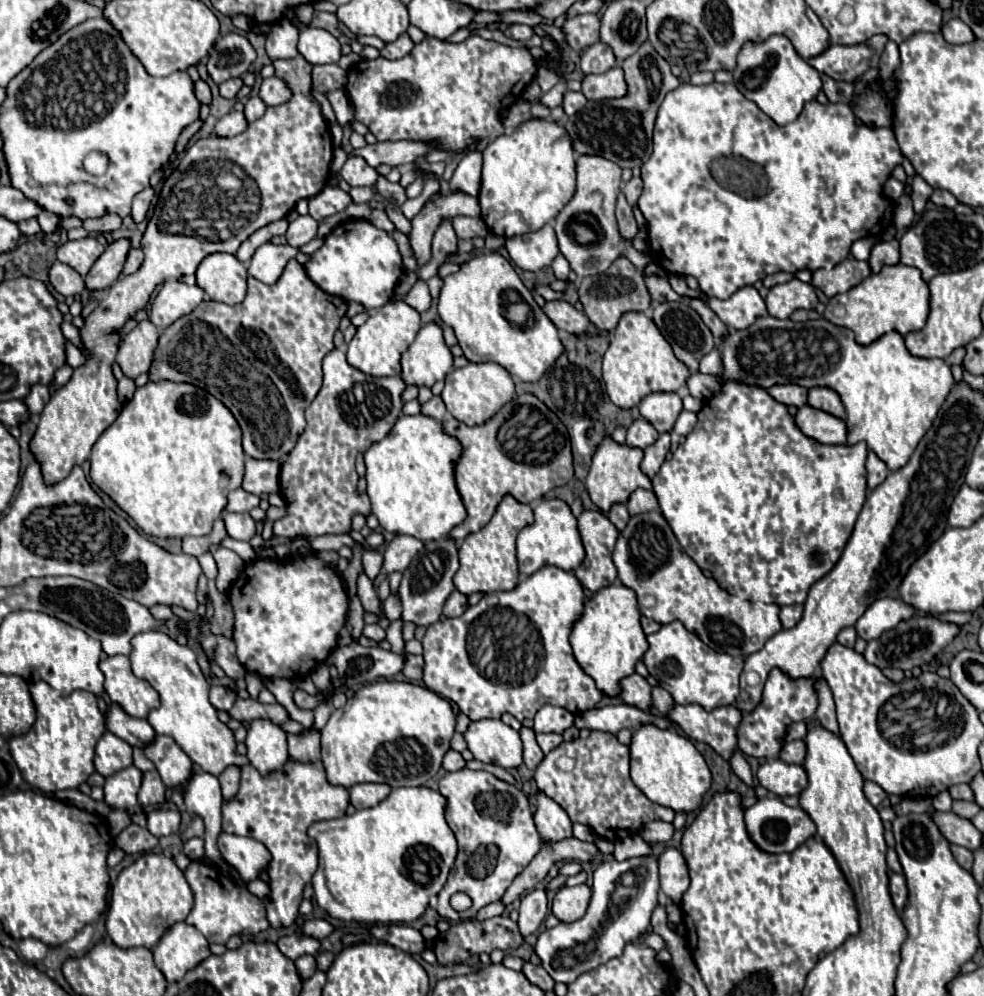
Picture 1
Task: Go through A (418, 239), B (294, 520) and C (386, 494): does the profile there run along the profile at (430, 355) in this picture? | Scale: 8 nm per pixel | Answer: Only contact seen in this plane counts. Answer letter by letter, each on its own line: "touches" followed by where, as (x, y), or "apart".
A: apart
B: touches (402, 380)
C: apart

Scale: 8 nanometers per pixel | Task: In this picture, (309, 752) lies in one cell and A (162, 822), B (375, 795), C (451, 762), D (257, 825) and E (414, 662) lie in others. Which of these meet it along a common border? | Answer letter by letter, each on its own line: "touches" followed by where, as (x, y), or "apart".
A: apart
B: apart
C: apart
D: touches (304, 762)
E: apart

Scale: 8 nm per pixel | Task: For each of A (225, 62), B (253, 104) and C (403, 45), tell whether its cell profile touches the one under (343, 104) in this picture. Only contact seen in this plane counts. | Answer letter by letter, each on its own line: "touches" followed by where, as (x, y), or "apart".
A: apart
B: apart
C: apart

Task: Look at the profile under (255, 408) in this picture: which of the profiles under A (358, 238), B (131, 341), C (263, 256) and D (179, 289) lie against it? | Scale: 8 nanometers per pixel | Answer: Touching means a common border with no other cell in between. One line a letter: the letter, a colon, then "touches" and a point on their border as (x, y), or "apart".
A: touches (321, 288)
B: touches (153, 352)
C: touches (277, 279)
D: touches (183, 316)

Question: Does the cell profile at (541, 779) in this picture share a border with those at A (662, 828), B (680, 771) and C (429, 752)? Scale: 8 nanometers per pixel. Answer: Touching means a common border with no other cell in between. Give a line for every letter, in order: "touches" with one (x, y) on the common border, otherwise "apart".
A: touches (655, 820)
B: touches (641, 790)
C: apart

